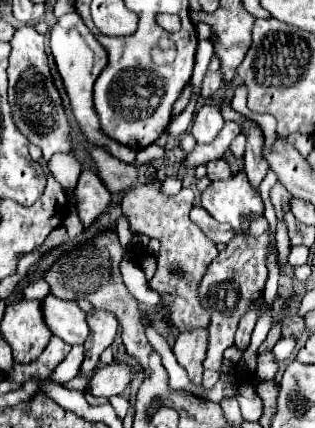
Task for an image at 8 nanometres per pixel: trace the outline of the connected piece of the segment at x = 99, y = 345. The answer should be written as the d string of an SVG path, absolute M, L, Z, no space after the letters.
M94 309L94 313L88 313L86 321L90 327L90 335L84 343L86 353L84 353L84 361L82 361L80 371L84 375L90 375L100 361L100 353L114 341L118 321L112 313L102 311L102 309Z

